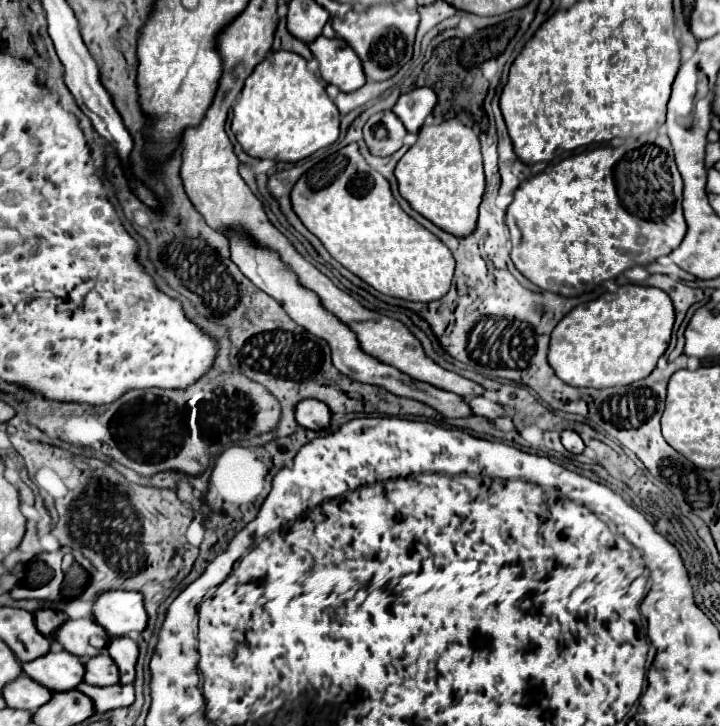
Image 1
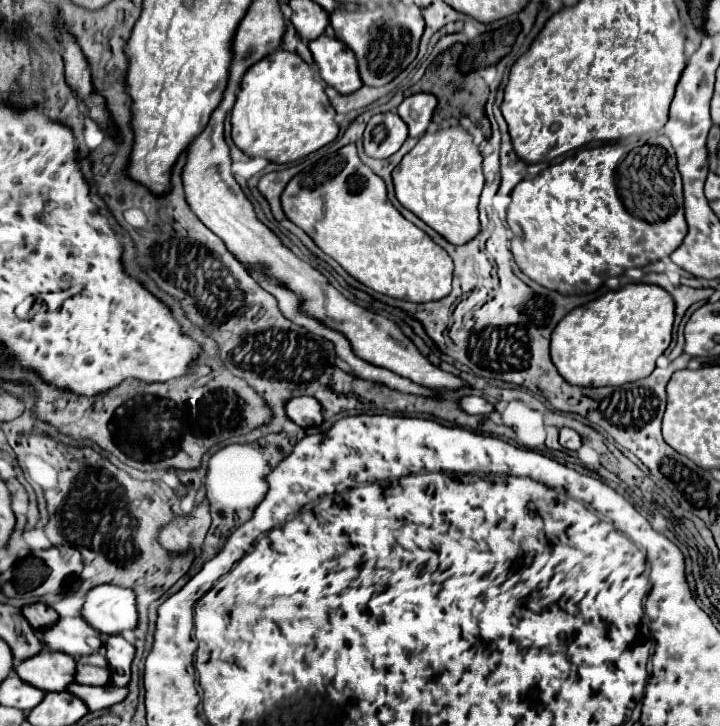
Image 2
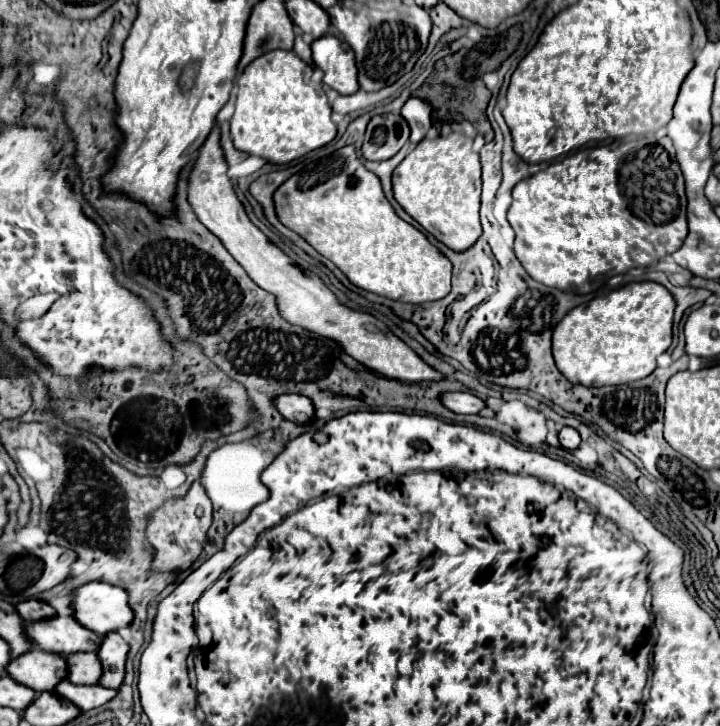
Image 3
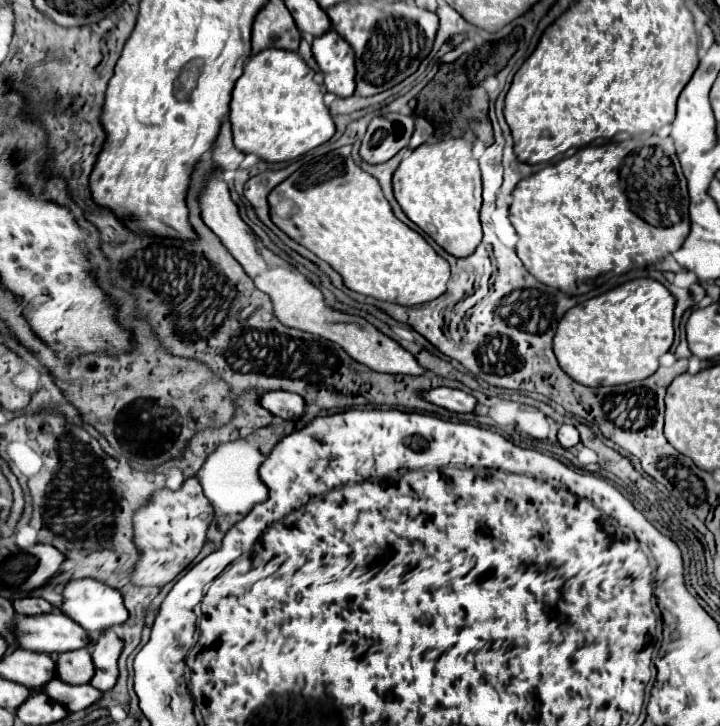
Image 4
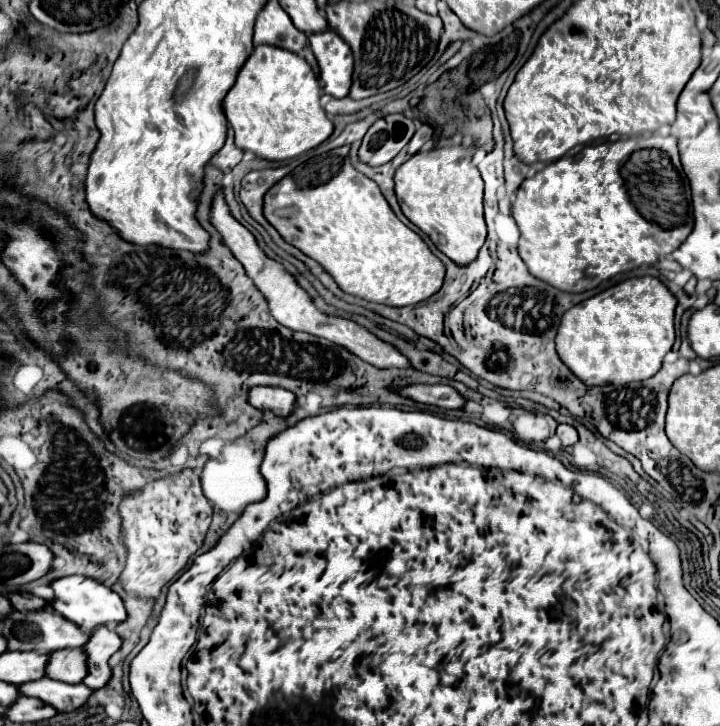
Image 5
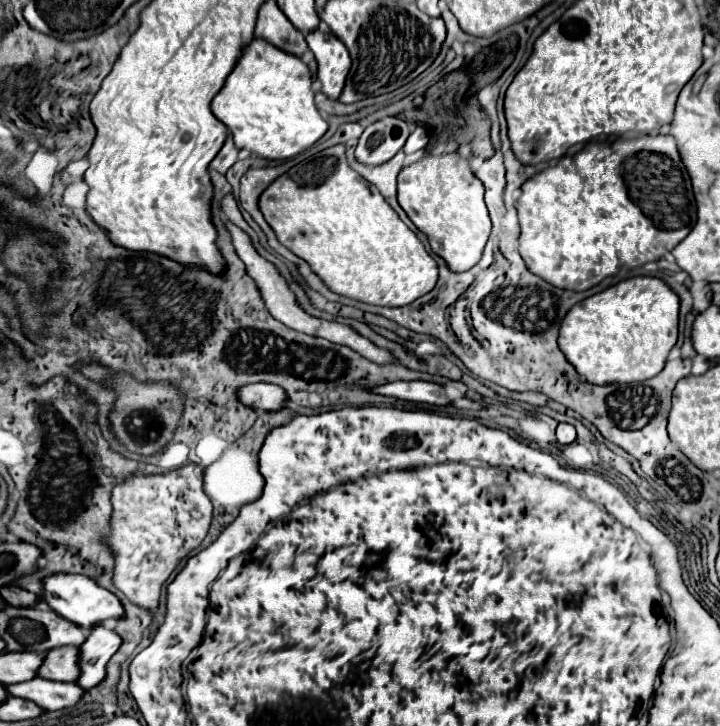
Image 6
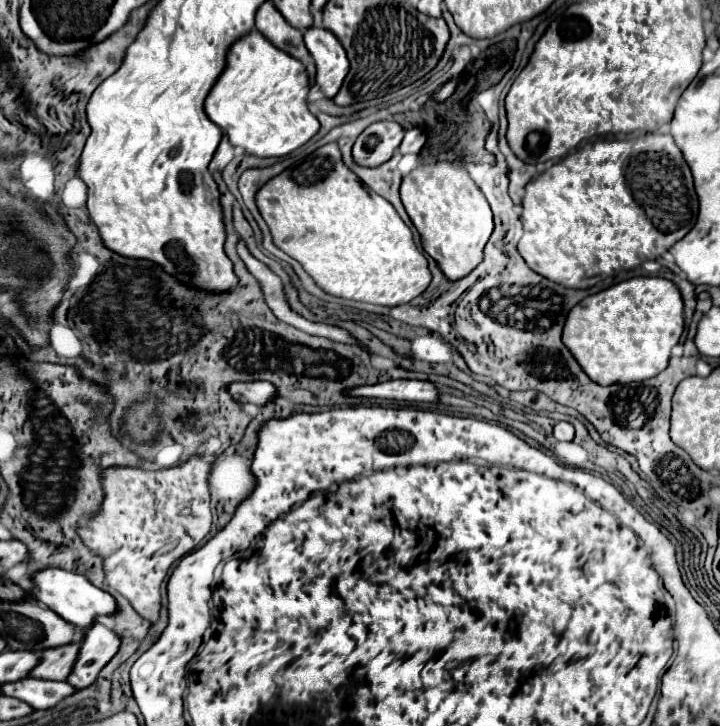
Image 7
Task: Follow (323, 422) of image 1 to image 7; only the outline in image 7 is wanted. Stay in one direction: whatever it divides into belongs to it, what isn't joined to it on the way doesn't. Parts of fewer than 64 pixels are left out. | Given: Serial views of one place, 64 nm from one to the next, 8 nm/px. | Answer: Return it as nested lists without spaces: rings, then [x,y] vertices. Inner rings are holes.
[[[236,382],[228,386],[228,392],[232,392],[236,402],[250,402],[256,406],[266,406],[276,398],[276,388],[270,382]]]

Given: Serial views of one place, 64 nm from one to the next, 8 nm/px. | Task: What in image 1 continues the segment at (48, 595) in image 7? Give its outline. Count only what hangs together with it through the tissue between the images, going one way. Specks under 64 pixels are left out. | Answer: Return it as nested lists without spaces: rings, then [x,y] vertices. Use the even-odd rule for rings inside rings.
[[[126,590],[106,592],[94,604],[94,618],[110,636],[144,632],[148,626],[144,596]]]

